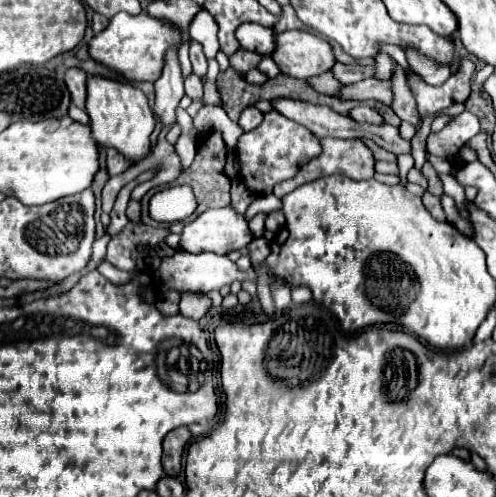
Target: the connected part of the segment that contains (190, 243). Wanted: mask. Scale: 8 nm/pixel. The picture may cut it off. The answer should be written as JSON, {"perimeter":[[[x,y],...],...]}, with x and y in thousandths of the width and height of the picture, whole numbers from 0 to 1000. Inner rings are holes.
{"perimeter":[[[466,412],[401,433],[389,449],[373,453],[365,473],[369,501],[385,509],[429,505],[454,513],[490,505],[506,485],[510,469],[498,437],[478,429]]]}

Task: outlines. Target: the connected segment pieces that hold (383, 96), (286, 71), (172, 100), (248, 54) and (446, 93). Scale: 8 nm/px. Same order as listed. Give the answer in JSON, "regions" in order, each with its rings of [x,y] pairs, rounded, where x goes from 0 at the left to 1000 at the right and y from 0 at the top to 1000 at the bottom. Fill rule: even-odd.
{"regions":[[[[756,155],[720,163],[712,171],[692,171],[679,187],[671,187],[671,195],[692,199],[692,203],[772,203],[780,211],[788,211],[788,167],[784,163],[764,163]]],[[[575,62],[554,74],[554,103],[546,119],[571,151],[619,159],[647,151],[675,127],[667,91],[623,62]]],[[[345,95],[333,111],[325,155],[313,163],[313,231],[341,252],[353,243],[353,219],[369,195],[369,151],[357,119],[357,99]]],[[[482,95],[482,99],[462,115],[462,123],[466,123],[466,131],[470,131],[486,151],[490,151],[494,143],[510,139],[510,135],[526,123],[526,115],[530,115],[530,111],[514,107],[514,103],[498,103],[498,99]]],[[[929,115],[921,131],[921,147],[913,147],[893,171],[869,175],[857,167],[837,143],[821,143],[821,167],[829,175],[829,187],[841,203],[845,231],[881,231],[881,223],[893,223],[917,207],[942,207],[950,191],[950,167],[954,167],[958,127],[950,115]]]]}

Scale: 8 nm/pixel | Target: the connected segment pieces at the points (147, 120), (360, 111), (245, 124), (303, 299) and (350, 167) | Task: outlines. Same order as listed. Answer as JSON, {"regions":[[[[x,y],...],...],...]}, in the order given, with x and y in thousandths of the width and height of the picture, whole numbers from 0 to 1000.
{"regions":[[[[183,155],[175,163],[175,231],[183,235],[188,280],[200,292],[236,300],[268,328],[280,328],[304,312],[304,268],[313,260],[313,235],[284,179],[260,167]]],[[[740,211],[716,215],[704,231],[708,231],[716,243],[724,243],[724,247],[752,247],[752,252],[772,247],[772,235],[768,235],[756,219],[748,219],[748,215],[740,215]]],[[[498,215],[498,223],[490,223],[490,231],[482,239],[482,252],[494,264],[510,264],[514,256],[522,256],[526,243],[530,243],[530,227],[518,215]]],[[[599,573],[591,577],[587,598],[591,598],[591,610],[619,610],[627,606],[627,581],[619,573]]],[[[655,276],[643,288],[647,288],[647,308],[639,316],[623,320],[623,328],[615,328],[595,356],[558,368],[554,380],[550,380],[550,392],[554,396],[567,400],[571,392],[587,388],[595,376],[603,376],[603,372],[611,372],[619,364],[635,364],[635,360],[655,356],[655,352],[671,352],[671,348],[688,348],[688,352],[700,352],[700,356],[720,360],[720,364],[724,360],[748,360],[752,356],[752,348],[756,348],[752,344],[756,320],[752,320],[748,304],[736,296],[732,284],[724,284],[724,280],[671,280],[671,276]]]]}

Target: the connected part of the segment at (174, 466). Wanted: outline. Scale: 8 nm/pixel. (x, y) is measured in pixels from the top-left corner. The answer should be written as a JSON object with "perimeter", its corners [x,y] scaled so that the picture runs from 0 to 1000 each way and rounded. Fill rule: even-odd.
{"perimeter":[[[357,859],[353,867],[333,875],[333,883],[329,883],[329,948],[333,948],[333,956],[361,960],[369,903],[381,887],[385,887],[385,867],[377,859]]]}

